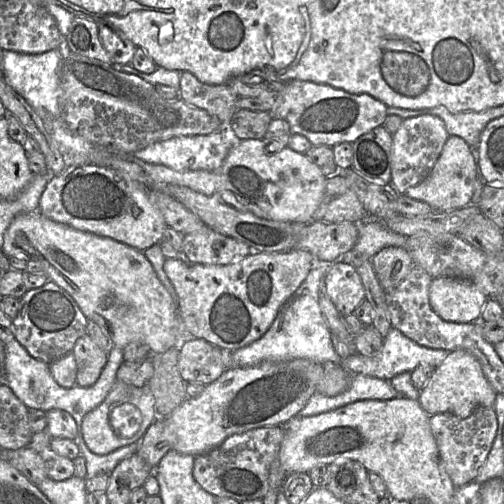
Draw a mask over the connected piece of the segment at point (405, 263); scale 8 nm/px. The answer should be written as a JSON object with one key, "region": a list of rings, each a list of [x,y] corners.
{"region":[[[385,247],[372,258],[372,266],[385,292],[393,290],[409,274],[413,264],[403,247]]]}

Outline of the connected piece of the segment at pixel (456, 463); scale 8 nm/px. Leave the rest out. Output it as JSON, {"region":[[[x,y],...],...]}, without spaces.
{"region":[[[480,407],[462,419],[448,413],[435,414],[429,420],[441,463],[455,488],[475,480],[485,463],[496,437],[498,423],[494,408]]]}

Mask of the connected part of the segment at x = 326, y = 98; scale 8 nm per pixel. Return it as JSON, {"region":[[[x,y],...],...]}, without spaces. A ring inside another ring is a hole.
{"region":[[[301,80],[284,83],[276,93],[274,103],[268,112],[273,118],[287,121],[292,133],[305,136],[312,145],[329,147],[334,147],[342,142],[353,143],[365,133],[382,126],[388,116],[387,106],[369,94],[351,94],[327,84]]]}

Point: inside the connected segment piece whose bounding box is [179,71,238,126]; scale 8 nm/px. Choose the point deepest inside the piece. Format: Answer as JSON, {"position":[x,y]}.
{"position":[219,100]}

